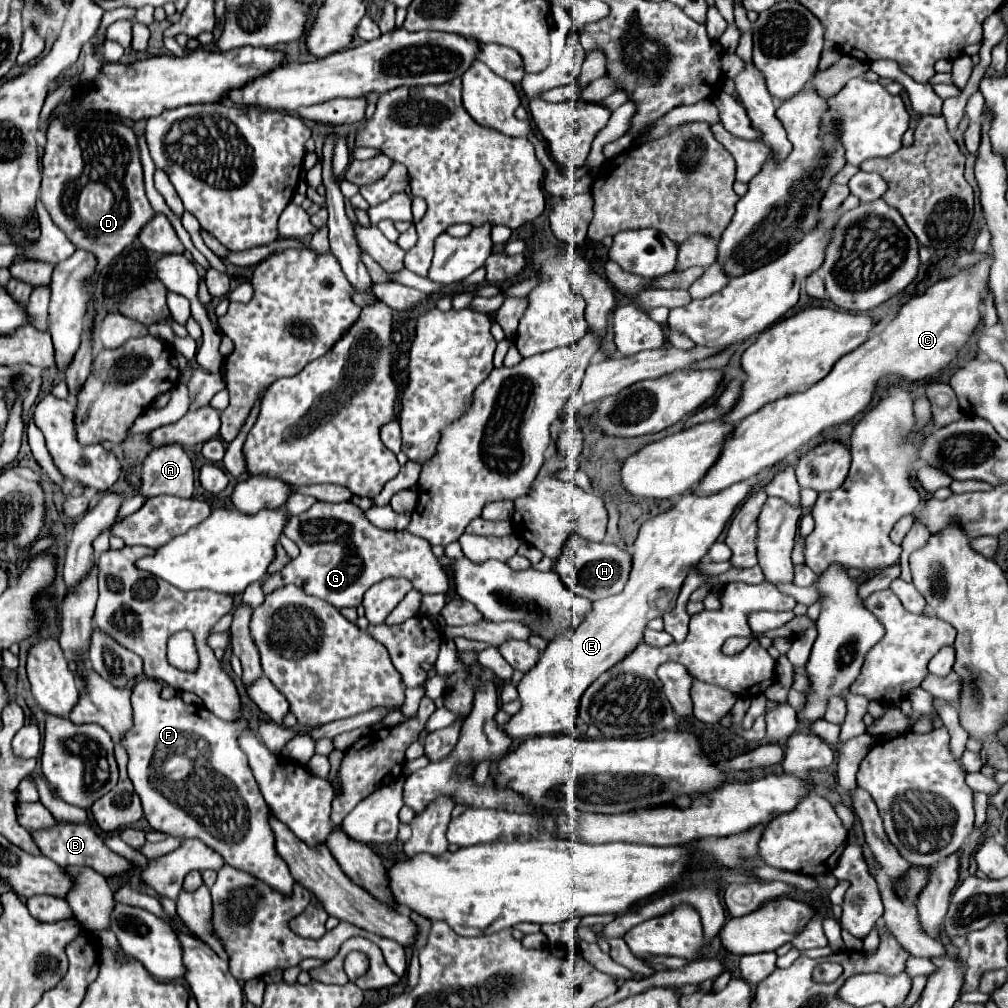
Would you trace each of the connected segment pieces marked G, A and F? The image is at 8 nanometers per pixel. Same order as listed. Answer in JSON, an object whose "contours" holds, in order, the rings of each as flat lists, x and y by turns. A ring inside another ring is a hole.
{"contours":[[[317,501,305,513,289,519,285,535,299,545,301,553,281,573,277,573,277,577,265,579,271,585,265,593,271,593,283,585,297,585,305,593,321,597,341,609,359,607,365,591,387,577,407,577,421,593,453,591,453,573,433,555,429,541,407,531,385,531,371,525,365,513,351,501],[345,543,349,543,349,553,345,553]],[[179,443,155,447,143,463,141,479,136,471,132,471,126,479,129,484,138,486,137,493,145,497,161,493,191,497,195,483,191,459]],[[145,677,135,683,131,693,135,725,133,733,125,737,129,779,141,797,149,825,179,839,199,839,217,851,227,865,261,877,281,893,291,893,295,879,275,849,269,807,239,747,239,735,249,721,241,717,227,723,205,707,185,703,179,697,163,701,159,691,161,685,145,681]]]}

